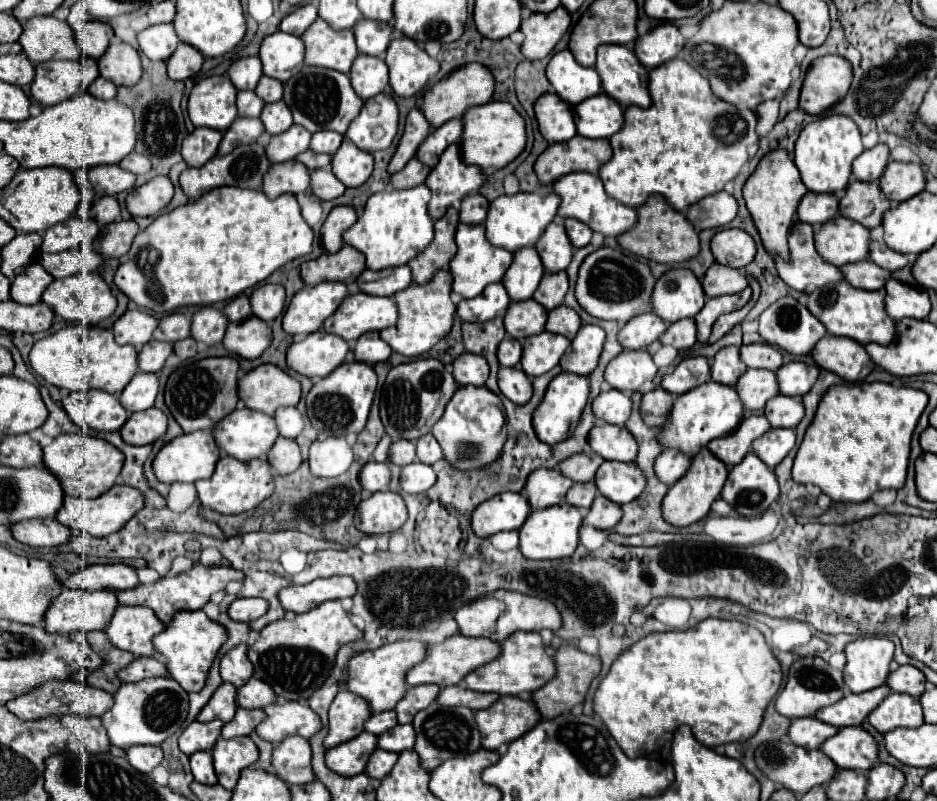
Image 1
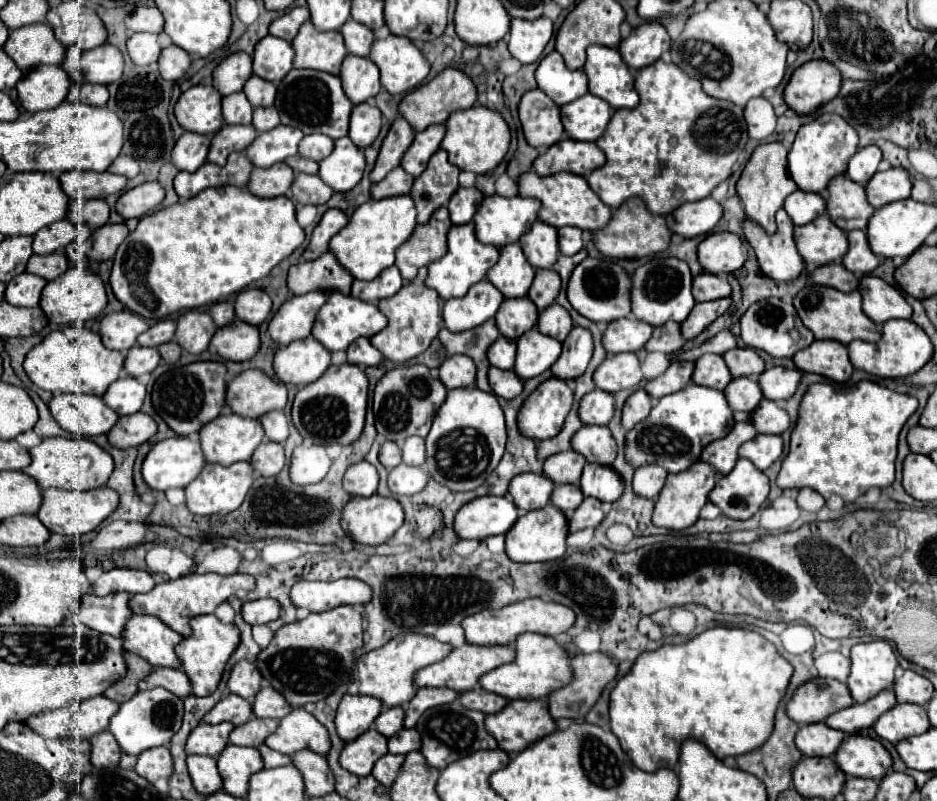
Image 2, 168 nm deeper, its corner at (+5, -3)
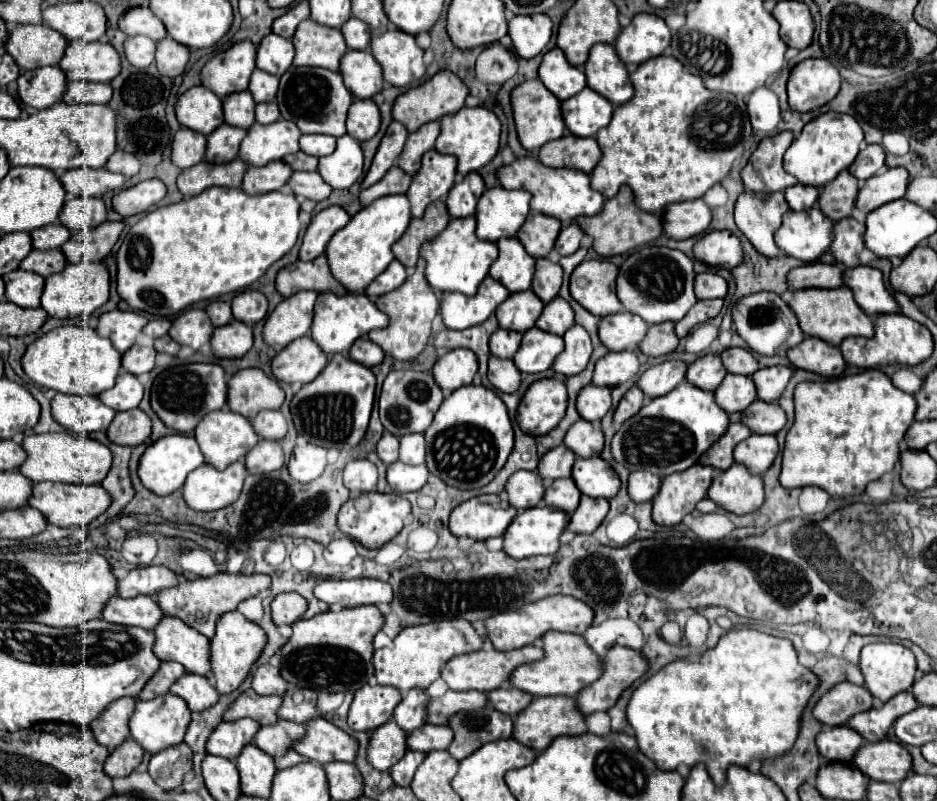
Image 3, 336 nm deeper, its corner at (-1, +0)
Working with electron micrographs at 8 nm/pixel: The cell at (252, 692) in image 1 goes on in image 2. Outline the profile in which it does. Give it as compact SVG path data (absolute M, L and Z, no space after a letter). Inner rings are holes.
M263 687L253 703L253 713L255 717L273 717L273 719L283 719L285 715L289 715L293 711L293 707L285 701L285 697L277 691L273 691L273 687Z

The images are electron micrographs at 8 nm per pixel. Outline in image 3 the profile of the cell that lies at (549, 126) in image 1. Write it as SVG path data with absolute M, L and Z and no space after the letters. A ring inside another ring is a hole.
M527 80L519 84L511 94L511 102L513 102L513 116L517 124L519 142L523 144L525 150L529 152L539 150L543 144L557 140L559 136L565 134L565 122L561 116L561 100L557 96L551 96L551 92L543 86L541 80Z

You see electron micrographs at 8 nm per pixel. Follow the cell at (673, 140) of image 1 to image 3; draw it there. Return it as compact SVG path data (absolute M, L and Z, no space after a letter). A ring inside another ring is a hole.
M659 56L639 64L631 74L631 82L635 84L635 96L629 102L617 106L611 124L597 132L603 158L591 172L591 188L609 200L623 184L627 184L631 186L635 202L641 210L661 214L665 206L701 198L711 186L723 182L735 158L743 154L743 148L751 136L745 100L741 96L707 90L703 80L699 80L695 74L689 74L673 56Z

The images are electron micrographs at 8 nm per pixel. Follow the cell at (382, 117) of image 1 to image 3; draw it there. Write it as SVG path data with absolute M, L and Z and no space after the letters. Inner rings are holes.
M355 100L347 114L347 134L359 142L371 140L381 126L381 114L373 100Z

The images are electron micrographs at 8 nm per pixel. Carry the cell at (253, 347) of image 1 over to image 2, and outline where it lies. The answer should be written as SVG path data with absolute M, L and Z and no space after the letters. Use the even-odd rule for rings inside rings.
M241 319L219 327L209 343L209 351L227 361L247 361L259 351L259 331Z

